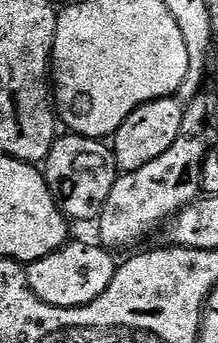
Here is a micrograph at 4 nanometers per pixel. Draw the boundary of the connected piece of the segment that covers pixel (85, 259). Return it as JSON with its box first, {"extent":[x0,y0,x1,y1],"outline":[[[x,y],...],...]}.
{"extent":[26,242,116,308],"outline":[[[67,242],[52,254],[34,260],[26,268],[26,277],[31,290],[44,303],[57,308],[79,308],[100,298],[100,294],[104,294],[104,290],[108,290],[108,286],[112,286],[116,259],[114,260],[113,251],[107,250],[97,243],[94,244]]]}

